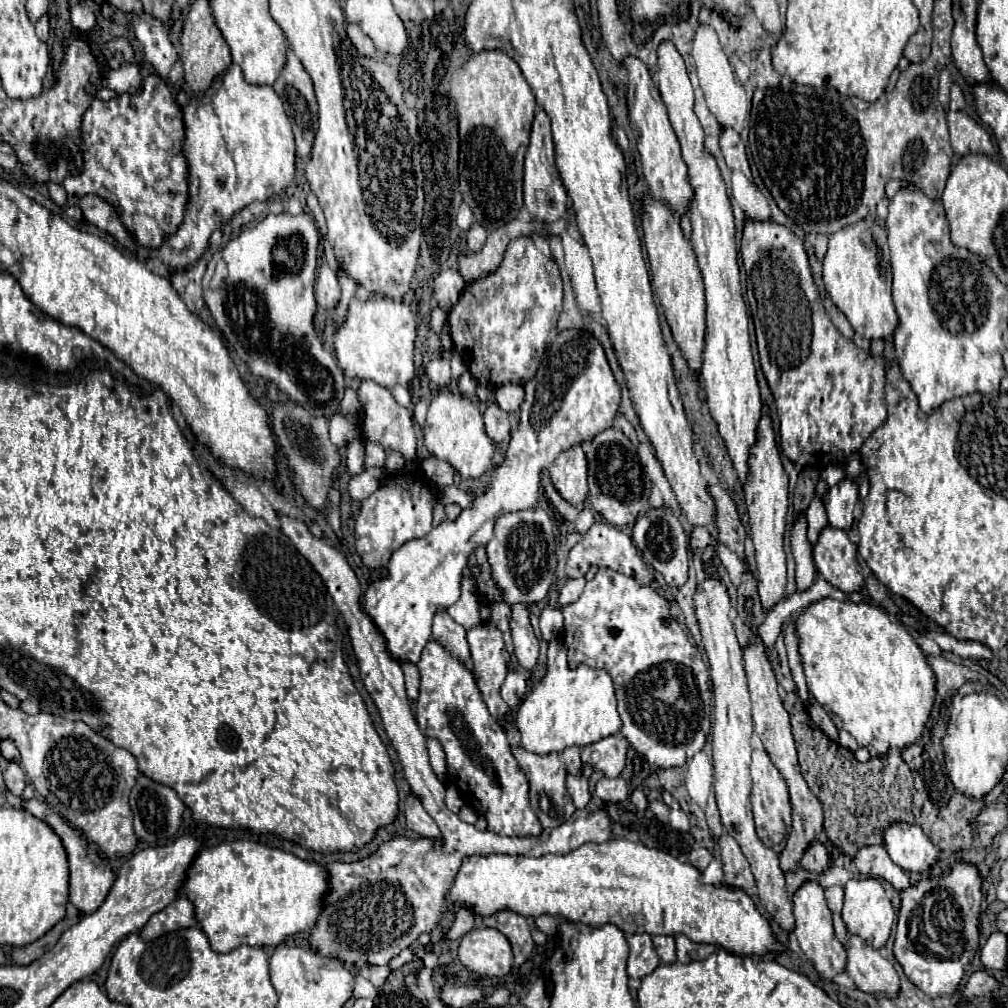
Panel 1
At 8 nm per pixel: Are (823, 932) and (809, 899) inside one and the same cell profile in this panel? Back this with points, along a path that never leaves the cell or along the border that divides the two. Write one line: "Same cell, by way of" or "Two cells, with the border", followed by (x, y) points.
Same cell, by way of (813, 917)

